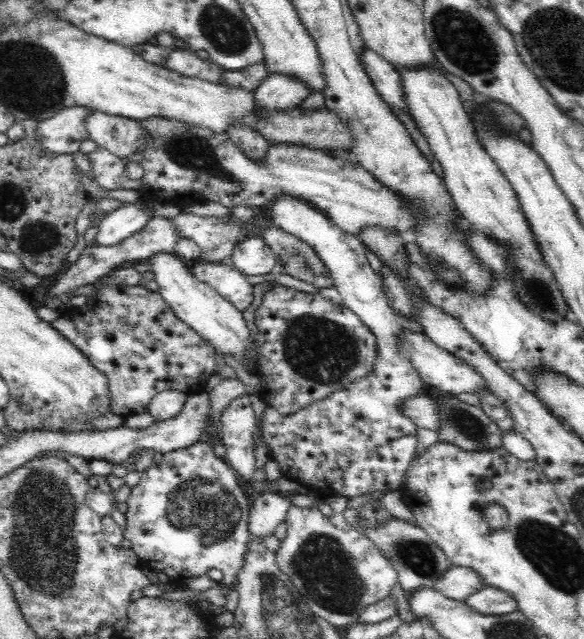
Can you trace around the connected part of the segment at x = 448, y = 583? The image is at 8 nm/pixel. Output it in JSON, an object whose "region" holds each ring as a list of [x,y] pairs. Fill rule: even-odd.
{"region":[[[450,565],[449,570],[435,582],[433,589],[451,600],[463,601],[484,586],[486,584],[473,569]]]}

